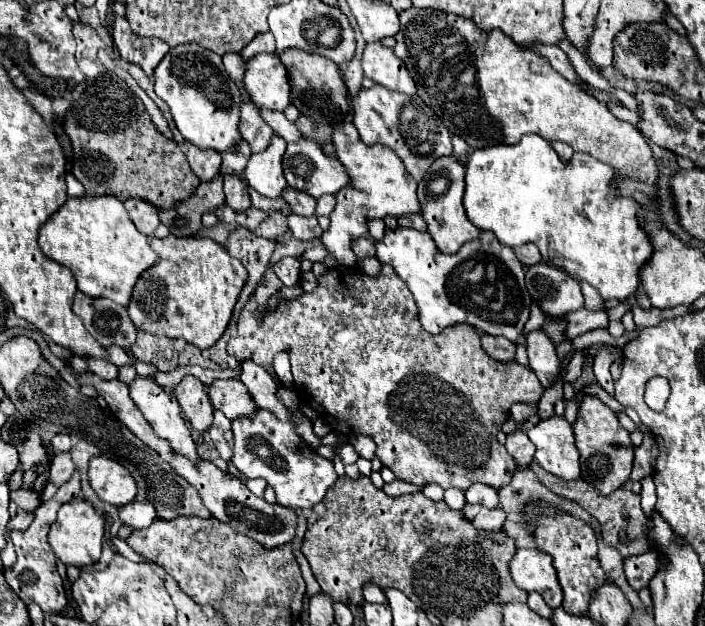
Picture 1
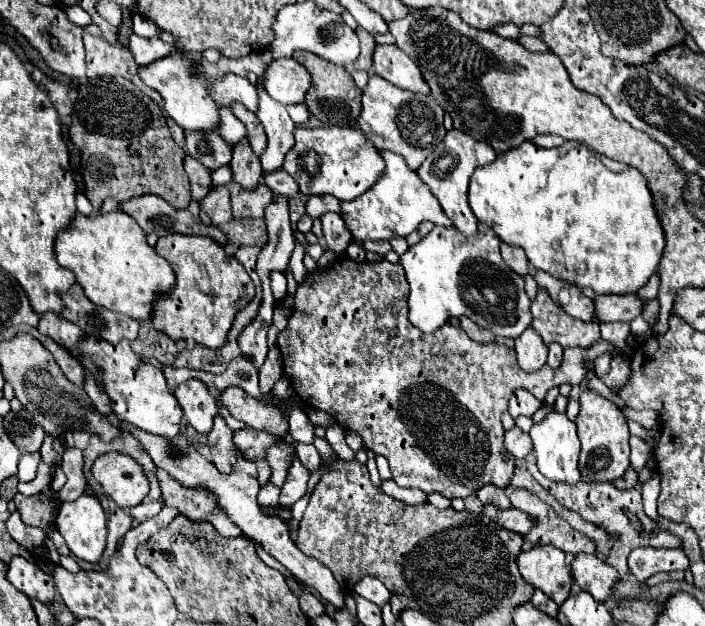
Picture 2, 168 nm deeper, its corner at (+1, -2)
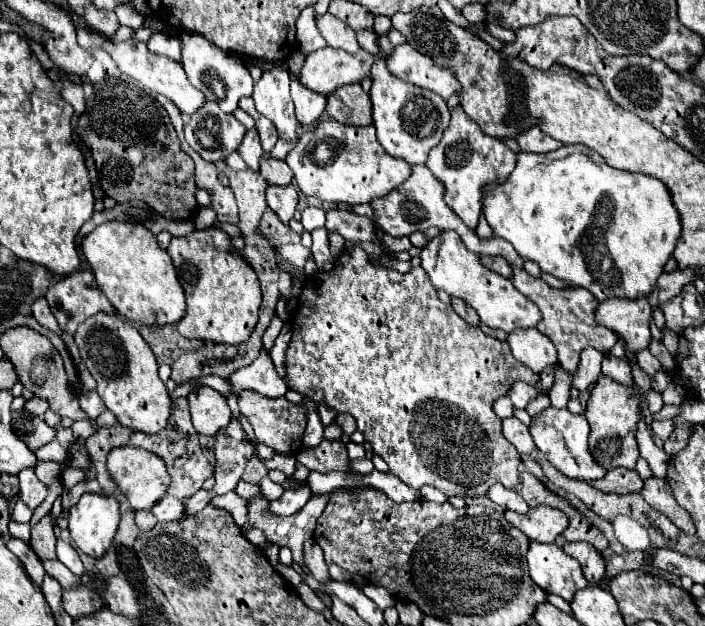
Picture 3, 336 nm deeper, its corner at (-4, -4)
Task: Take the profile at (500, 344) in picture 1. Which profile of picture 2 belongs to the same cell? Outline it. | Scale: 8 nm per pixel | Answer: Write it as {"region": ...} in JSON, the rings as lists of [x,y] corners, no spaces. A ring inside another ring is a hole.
{"region":[[[461,317],[459,321],[461,321],[463,331],[465,331],[473,341],[477,341],[477,343],[495,343],[495,335],[489,333],[487,329],[479,327],[477,323],[473,323],[469,317]]]}

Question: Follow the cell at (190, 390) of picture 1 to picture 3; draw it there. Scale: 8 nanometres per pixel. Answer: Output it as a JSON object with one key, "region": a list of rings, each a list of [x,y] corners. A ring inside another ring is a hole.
{"region":[[[200,387],[192,391],[188,395],[188,403],[194,429],[200,435],[216,435],[218,429],[226,427],[226,423],[230,423],[232,419],[226,397],[210,387]]]}

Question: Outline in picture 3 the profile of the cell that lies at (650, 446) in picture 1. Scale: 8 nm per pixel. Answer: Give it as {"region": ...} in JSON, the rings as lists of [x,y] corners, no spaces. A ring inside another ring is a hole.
{"region":[[[612,469],[606,473],[604,479],[588,481],[588,483],[606,493],[632,493],[644,487],[644,481],[640,479],[640,475],[630,469]]]}

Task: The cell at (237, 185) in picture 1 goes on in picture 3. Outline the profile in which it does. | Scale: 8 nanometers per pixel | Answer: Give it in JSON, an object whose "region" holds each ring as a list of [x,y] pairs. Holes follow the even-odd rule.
{"region":[[[250,129],[246,135],[244,135],[244,141],[240,143],[238,147],[238,153],[244,157],[244,161],[248,163],[248,169],[252,171],[258,171],[260,167],[260,159],[264,155],[262,147],[260,147],[260,139],[258,139],[258,133],[254,129]]]}

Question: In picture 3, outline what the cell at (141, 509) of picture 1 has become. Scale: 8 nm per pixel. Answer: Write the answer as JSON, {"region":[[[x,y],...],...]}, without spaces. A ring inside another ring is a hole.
{"region":[[[164,497],[160,503],[152,507],[152,513],[158,517],[158,521],[176,521],[186,517],[186,505],[180,499]]]}

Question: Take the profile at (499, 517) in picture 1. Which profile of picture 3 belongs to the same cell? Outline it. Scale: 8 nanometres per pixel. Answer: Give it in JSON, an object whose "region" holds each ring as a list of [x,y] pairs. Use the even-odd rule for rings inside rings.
{"region":[[[536,507],[524,515],[506,511],[504,517],[538,543],[554,543],[568,527],[568,517],[554,507]]]}

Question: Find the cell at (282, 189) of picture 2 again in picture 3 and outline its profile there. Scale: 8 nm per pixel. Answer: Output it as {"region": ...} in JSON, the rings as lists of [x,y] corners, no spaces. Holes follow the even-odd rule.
{"region":[[[262,155],[260,175],[270,185],[290,185],[292,183],[290,167],[284,161],[280,161],[280,159],[270,159],[270,155]]]}

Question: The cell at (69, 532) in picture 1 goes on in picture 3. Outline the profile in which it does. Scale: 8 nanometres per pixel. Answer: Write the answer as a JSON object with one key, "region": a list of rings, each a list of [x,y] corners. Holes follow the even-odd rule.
{"region":[[[86,493],[70,509],[68,531],[74,545],[90,557],[102,557],[110,547],[118,523],[120,501],[102,493]]]}

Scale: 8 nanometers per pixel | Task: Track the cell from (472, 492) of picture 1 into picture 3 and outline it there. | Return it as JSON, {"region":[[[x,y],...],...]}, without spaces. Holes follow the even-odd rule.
{"region":[[[494,485],[490,489],[490,499],[494,503],[498,503],[500,507],[510,509],[510,511],[516,511],[516,513],[526,513],[530,509],[516,491],[510,491],[510,489],[502,487],[502,485]]]}

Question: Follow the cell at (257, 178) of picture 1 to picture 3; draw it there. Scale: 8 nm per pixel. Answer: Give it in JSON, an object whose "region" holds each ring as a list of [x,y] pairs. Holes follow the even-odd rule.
{"region":[[[268,69],[262,73],[260,81],[254,83],[254,101],[256,109],[266,115],[278,129],[278,143],[270,151],[270,157],[274,159],[286,159],[286,155],[296,145],[296,115],[294,115],[294,103],[290,97],[290,73],[284,69]]]}

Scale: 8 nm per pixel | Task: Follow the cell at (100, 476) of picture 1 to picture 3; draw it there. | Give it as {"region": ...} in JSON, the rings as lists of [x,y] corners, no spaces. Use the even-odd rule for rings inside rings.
{"region":[[[118,447],[110,451],[106,465],[112,479],[116,481],[116,485],[120,487],[120,491],[126,495],[134,509],[152,509],[154,503],[158,503],[166,495],[172,481],[162,457],[138,447]]]}

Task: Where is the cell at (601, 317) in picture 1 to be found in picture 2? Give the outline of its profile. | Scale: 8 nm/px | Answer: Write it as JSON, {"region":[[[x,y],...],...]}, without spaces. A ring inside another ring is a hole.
{"region":[[[637,293],[631,295],[597,295],[595,299],[595,319],[599,323],[611,323],[611,321],[625,321],[629,323],[641,313],[641,307],[645,303],[637,297]]]}

